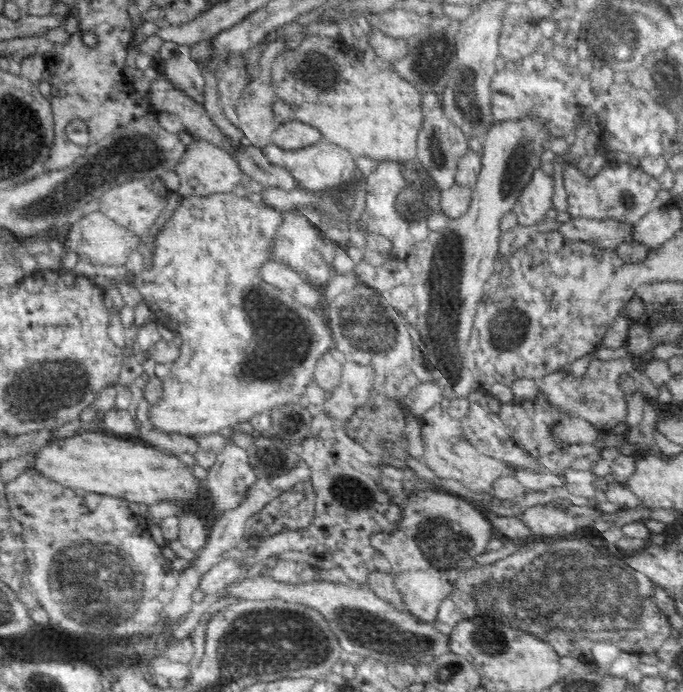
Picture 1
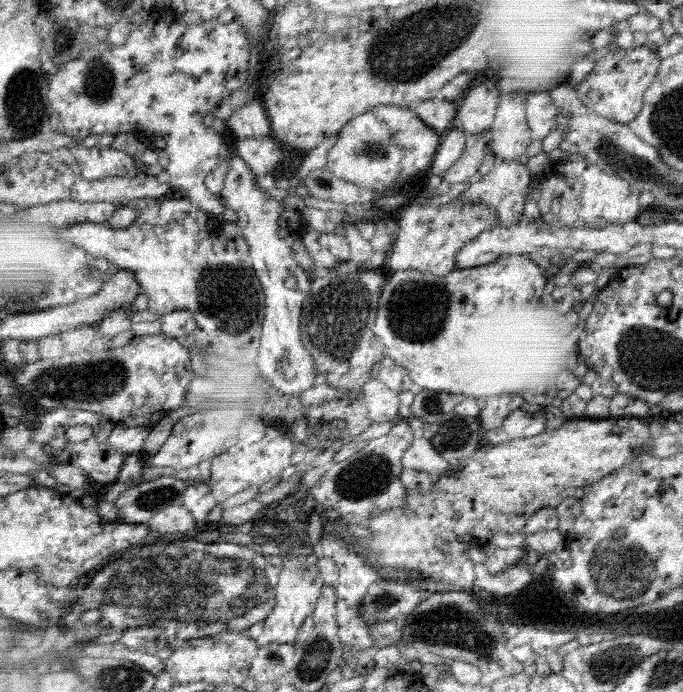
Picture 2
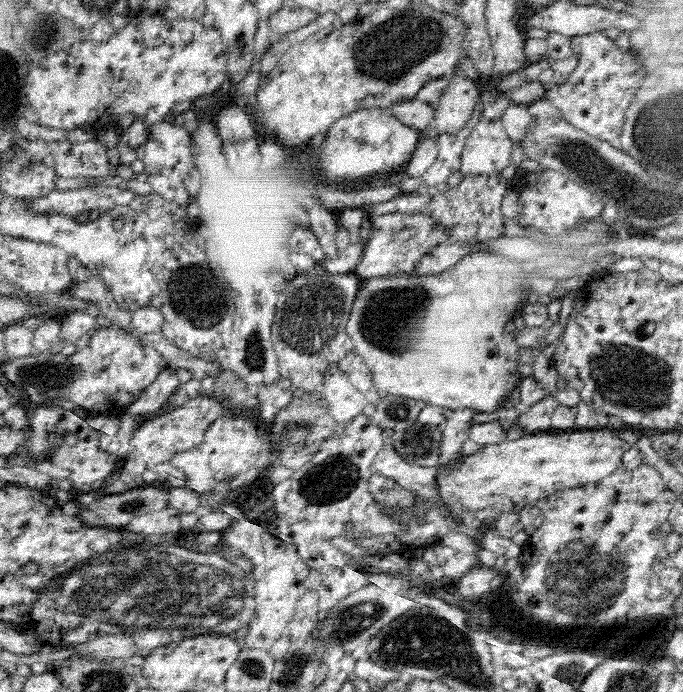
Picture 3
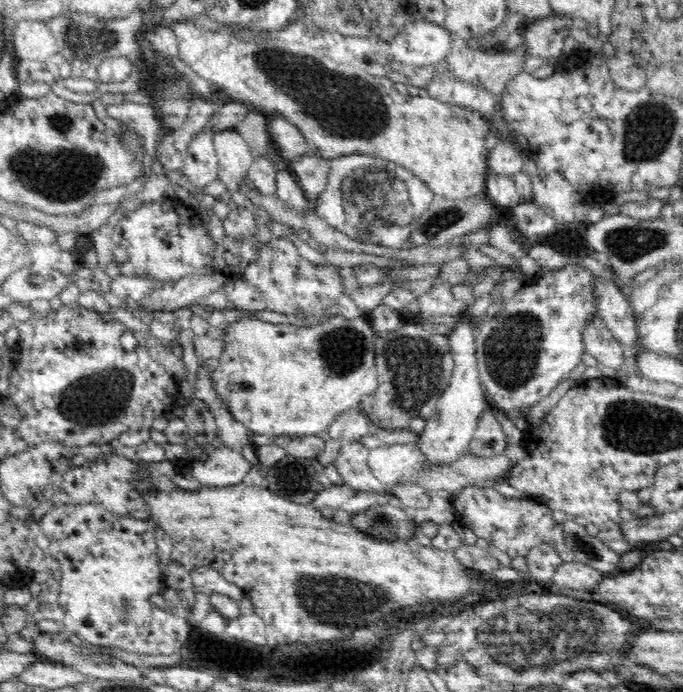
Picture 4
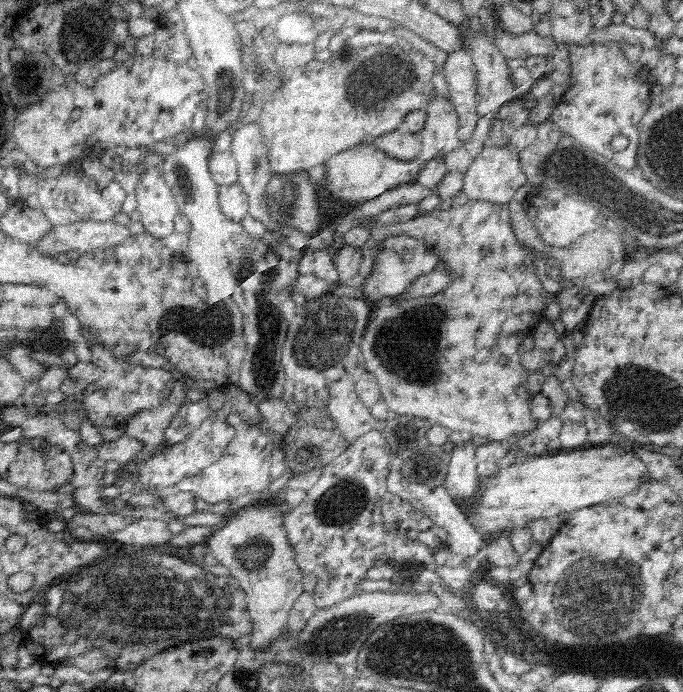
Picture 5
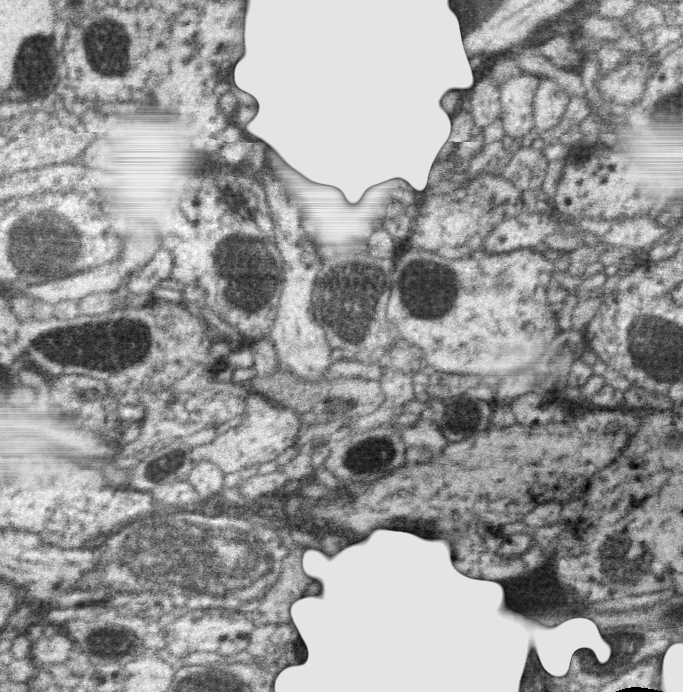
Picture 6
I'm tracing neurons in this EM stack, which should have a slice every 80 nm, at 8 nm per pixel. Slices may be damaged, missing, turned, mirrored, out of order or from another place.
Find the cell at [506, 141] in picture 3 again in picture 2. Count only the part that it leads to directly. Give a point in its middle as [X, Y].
[510, 136]

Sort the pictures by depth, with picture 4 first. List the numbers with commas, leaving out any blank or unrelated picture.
4, 6, 2, 3, 5, 1

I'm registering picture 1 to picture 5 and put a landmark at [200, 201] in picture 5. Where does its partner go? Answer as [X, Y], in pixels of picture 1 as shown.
[493, 197]

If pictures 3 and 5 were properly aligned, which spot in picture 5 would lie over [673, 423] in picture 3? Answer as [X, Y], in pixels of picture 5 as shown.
[682, 441]

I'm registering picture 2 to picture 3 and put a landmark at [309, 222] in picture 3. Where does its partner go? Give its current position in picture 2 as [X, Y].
[336, 218]

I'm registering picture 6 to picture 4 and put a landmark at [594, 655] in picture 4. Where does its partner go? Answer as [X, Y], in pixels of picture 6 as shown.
[149, 575]

